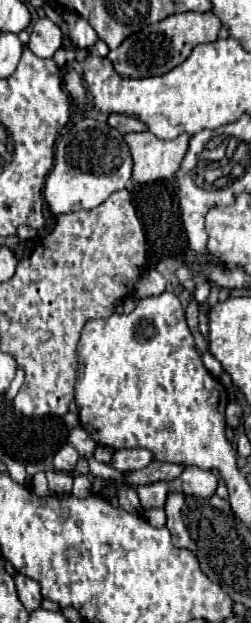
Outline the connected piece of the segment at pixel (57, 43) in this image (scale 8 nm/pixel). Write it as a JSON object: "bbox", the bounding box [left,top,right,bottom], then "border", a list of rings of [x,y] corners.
{"bbox":[29,18,61,58],"border":[[[49,18],[37,20],[31,32],[29,48],[39,58],[53,58],[53,54],[61,48],[61,28]]]}

